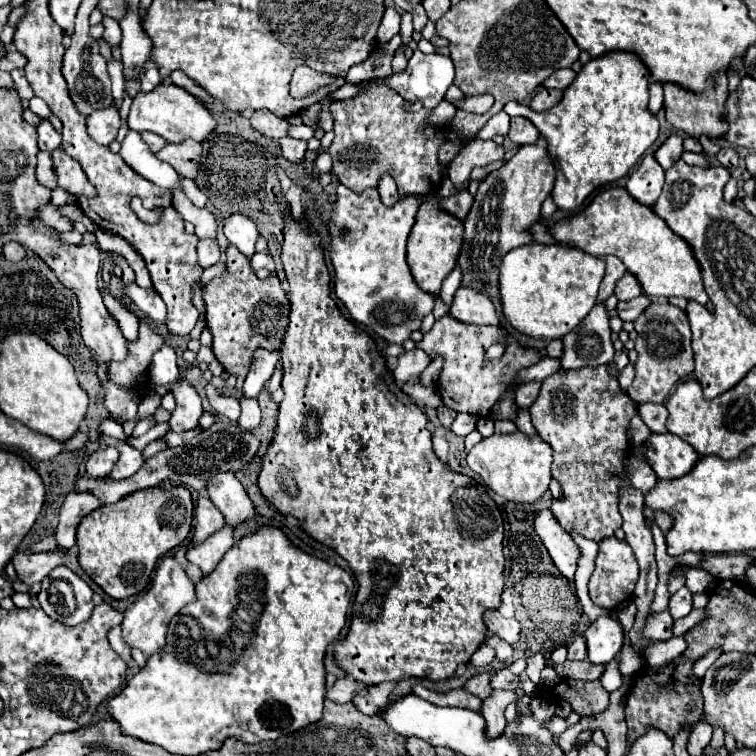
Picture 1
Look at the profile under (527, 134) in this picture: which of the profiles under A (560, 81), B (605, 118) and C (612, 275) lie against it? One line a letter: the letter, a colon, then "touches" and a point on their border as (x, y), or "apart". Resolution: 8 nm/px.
A: apart
B: touches (531, 122)
C: apart

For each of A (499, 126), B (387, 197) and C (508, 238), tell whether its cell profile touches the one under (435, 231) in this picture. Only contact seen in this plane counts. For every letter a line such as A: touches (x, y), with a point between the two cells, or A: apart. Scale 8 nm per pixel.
A: apart
B: apart
C: touches (462, 240)

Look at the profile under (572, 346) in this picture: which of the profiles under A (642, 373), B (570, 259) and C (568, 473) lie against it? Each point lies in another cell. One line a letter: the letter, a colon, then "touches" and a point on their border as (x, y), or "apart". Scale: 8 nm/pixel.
A: apart
B: touches (579, 322)
C: touches (584, 367)

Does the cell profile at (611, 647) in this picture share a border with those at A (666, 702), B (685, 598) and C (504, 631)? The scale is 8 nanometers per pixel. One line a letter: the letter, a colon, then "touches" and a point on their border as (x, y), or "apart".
A: apart
B: apart
C: apart

